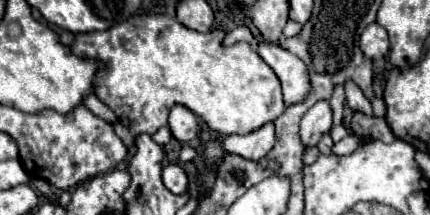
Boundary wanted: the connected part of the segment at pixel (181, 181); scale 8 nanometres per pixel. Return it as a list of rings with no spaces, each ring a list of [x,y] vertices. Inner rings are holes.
[[[166,165],[162,169],[162,181],[176,195],[182,195],[188,189],[188,179],[180,165]]]

